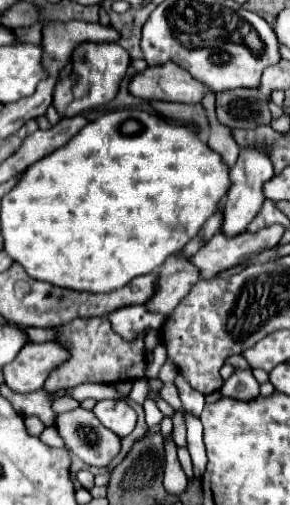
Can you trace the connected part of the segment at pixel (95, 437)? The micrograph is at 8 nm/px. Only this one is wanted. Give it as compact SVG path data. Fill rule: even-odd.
M81 407L57 417L57 431L79 459L93 467L107 467L121 451L121 437L99 423L99 419Z

